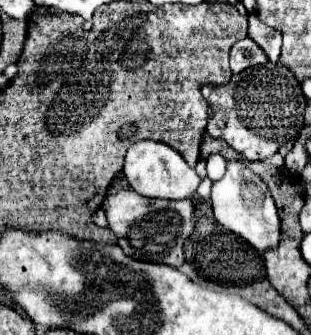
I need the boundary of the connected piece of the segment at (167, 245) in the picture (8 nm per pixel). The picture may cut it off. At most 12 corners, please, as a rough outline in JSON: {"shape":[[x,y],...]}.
{"shape":[[107,195],[109,229],[137,261],[183,265],[191,199]]}

